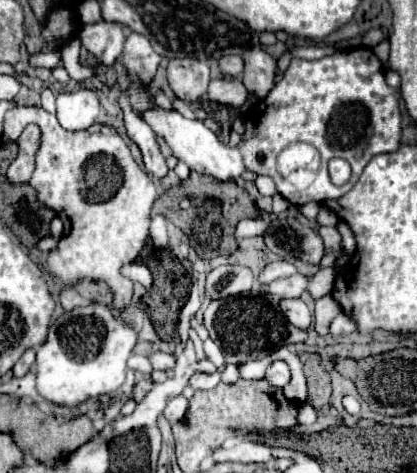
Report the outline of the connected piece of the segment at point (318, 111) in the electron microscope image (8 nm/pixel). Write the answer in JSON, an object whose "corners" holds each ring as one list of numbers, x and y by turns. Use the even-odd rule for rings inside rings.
{"corners":[[369,49,337,53,319,61,303,61,293,57,283,79,269,91,265,101,261,99,255,103,245,115,245,135,239,141,245,169,271,177,277,183,277,191,293,205,339,199,357,183,371,157,399,149,399,97,399,89,385,83,383,65],[293,141,311,143,321,153,319,173,307,191,295,191,295,187,277,171,277,155],[259,153,265,155,263,163,257,161],[333,157,343,157,353,167,351,179,341,187,333,185,327,173,327,163]]}

